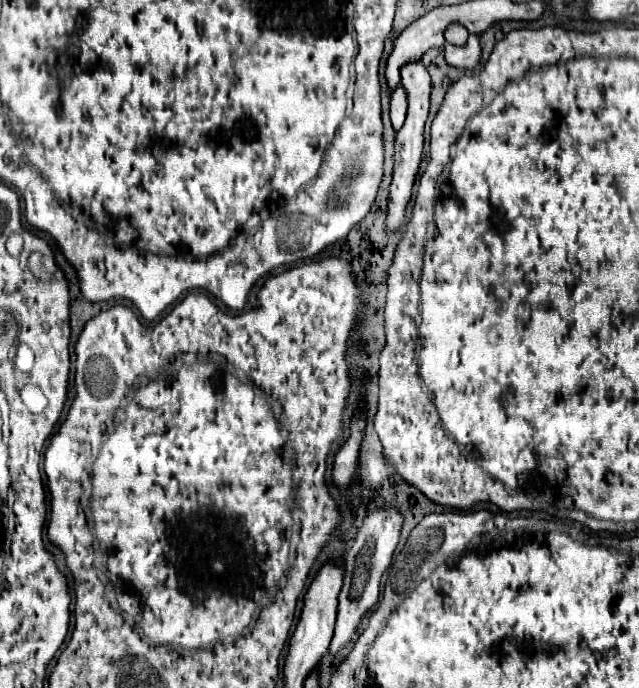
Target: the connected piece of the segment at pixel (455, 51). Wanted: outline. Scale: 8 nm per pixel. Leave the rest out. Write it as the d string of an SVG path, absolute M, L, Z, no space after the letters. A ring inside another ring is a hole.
M469 34L467 44L455 46L445 42L445 58L455 68L475 68L481 60L481 40L477 34Z

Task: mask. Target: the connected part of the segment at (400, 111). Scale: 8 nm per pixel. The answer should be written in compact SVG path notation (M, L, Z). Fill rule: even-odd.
M397 86L393 96L391 96L391 110L389 110L395 130L399 130L403 126L403 122L405 122L405 114L407 114L405 108L407 108L407 104L405 104L405 88Z

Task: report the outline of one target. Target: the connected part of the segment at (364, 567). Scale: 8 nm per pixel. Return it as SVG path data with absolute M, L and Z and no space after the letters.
M373 510L357 538L353 540L351 548L345 554L345 582L339 594L339 612L337 612L337 624L335 624L335 636L331 640L329 646L329 654L339 654L343 646L347 646L355 634L357 634L357 626L361 624L361 620L367 616L369 610L373 610L373 606L379 602L379 592L381 592L381 576L387 570L387 566L391 564L393 552L397 548L399 542L399 532L401 532L401 514L397 510Z

